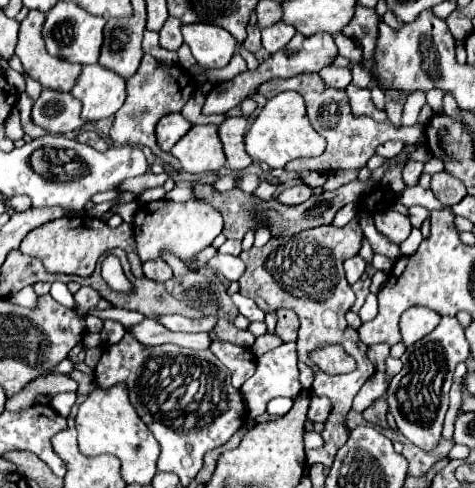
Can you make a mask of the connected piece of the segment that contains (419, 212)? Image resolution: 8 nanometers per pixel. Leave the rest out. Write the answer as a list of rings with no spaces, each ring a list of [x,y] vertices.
[[[415,205],[415,207],[409,207],[409,221],[411,221],[411,225],[413,227],[421,227],[421,223],[425,221],[429,217],[429,211],[425,209],[425,207],[419,207],[419,205]]]

